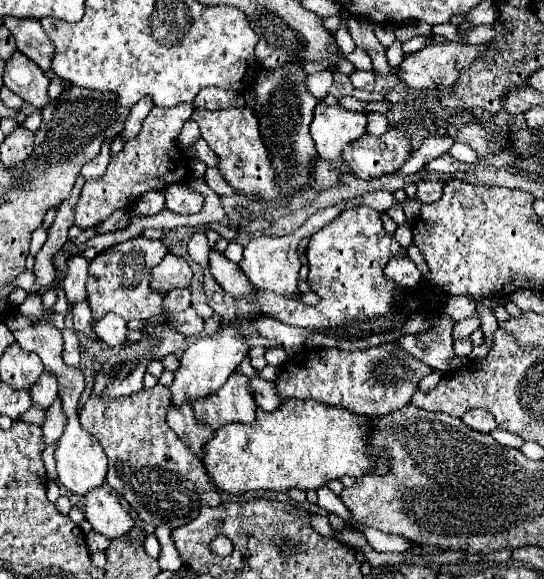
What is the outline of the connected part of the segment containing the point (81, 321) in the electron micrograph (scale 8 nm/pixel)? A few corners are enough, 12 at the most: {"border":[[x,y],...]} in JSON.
{"border":[[87,302],[73,306],[75,330],[97,340]]}

